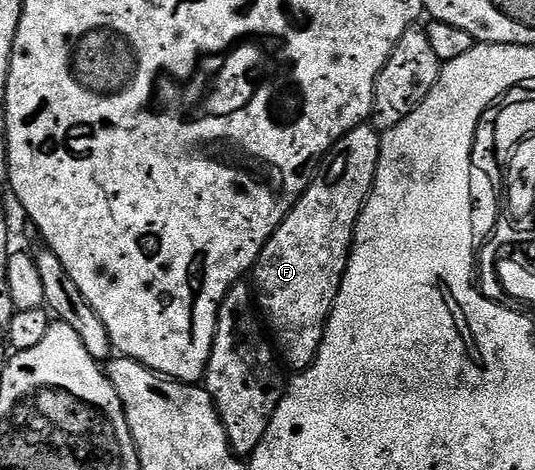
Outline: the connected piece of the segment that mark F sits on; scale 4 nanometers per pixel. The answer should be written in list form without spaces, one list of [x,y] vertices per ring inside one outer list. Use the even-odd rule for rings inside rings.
[[[364,122],[353,131],[346,132],[323,157],[315,175],[311,178],[307,191],[293,206],[293,210],[289,210],[281,226],[277,226],[277,230],[261,250],[259,261],[255,263],[253,291],[258,311],[270,335],[274,337],[273,344],[282,363],[288,369],[291,367],[292,373],[305,371],[317,358],[317,350],[323,341],[331,307],[337,298],[351,257],[351,243],[355,240],[355,224],[359,220],[359,215],[363,213],[363,207],[371,193],[380,154],[381,136],[370,123]]]

